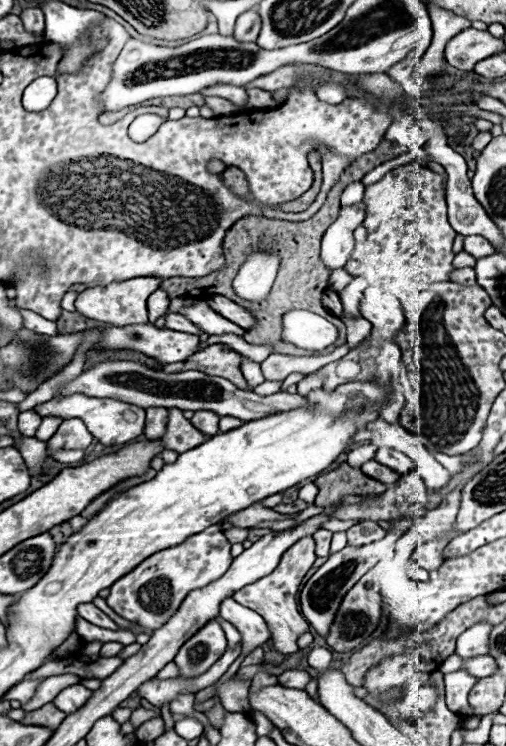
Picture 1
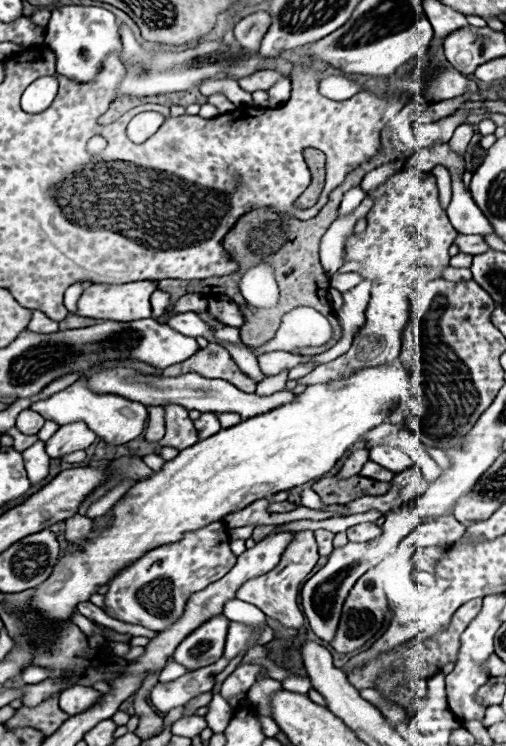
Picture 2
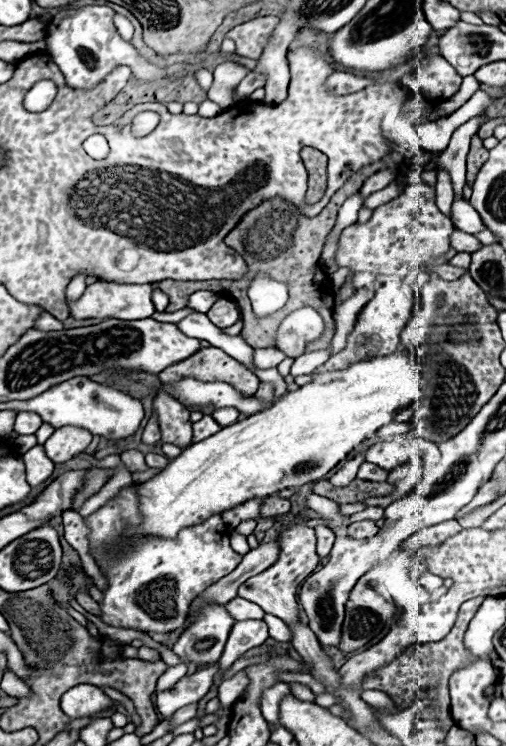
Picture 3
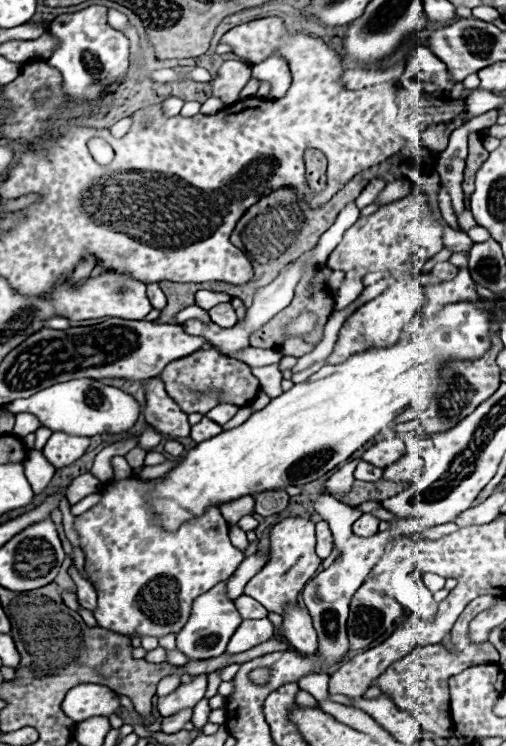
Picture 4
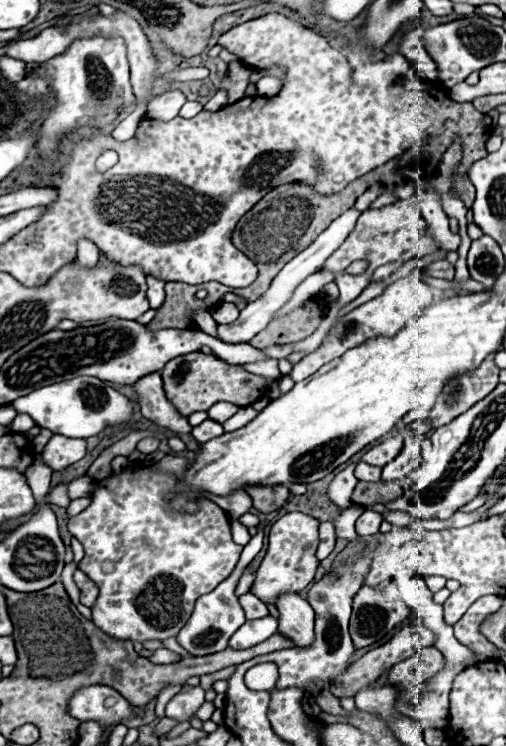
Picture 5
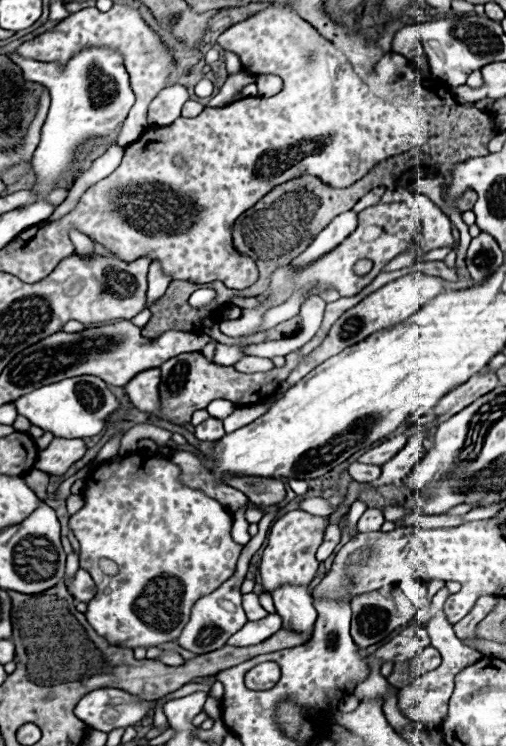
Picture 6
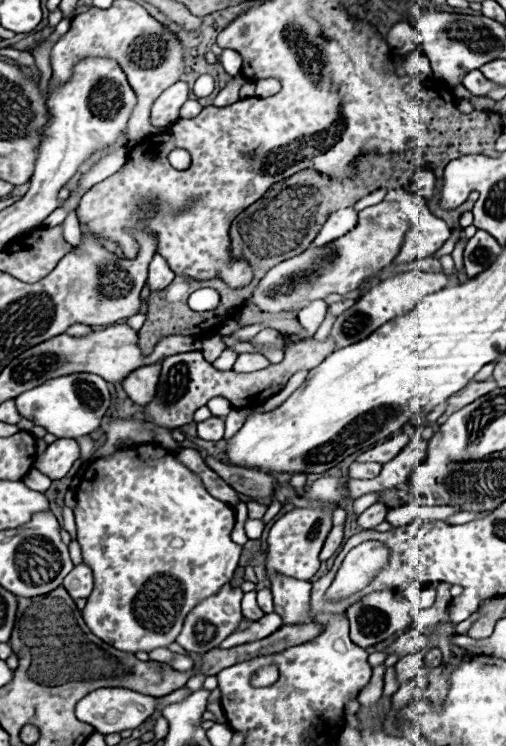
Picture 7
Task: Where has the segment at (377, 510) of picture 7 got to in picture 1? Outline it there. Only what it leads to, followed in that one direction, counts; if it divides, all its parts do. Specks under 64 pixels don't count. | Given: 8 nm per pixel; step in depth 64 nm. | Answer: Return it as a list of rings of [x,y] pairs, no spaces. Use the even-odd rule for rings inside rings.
[[[366,520],[348,528],[346,536],[348,536],[348,546],[364,546],[374,540],[382,540],[382,536],[386,536],[386,530],[382,530],[376,522]]]

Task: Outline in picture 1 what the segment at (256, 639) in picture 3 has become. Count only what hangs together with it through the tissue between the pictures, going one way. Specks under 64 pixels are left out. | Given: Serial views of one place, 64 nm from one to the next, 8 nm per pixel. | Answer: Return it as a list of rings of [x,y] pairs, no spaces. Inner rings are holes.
[[[218,616],[218,620],[220,620],[220,624],[222,624],[222,630],[226,632],[226,638],[228,638],[228,646],[232,646],[234,642],[240,642],[242,638],[240,638],[240,632],[230,624],[230,622],[226,622],[224,618],[220,618]]]

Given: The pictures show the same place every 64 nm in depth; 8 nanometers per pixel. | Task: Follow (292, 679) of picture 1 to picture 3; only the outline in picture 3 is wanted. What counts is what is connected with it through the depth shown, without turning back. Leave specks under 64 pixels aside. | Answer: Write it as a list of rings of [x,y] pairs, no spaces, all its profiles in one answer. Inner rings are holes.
[[[290,682],[290,690],[292,690],[292,694],[294,694],[296,698],[300,698],[300,700],[308,700],[308,702],[312,702],[312,700],[314,700],[314,694],[310,692],[310,688],[308,688],[306,684]]]

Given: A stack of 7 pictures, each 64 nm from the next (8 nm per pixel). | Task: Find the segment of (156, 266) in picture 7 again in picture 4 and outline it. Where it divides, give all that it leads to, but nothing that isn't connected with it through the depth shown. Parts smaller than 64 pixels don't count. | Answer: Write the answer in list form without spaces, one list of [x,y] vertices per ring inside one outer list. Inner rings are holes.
[[[156,282],[148,284],[148,298],[150,298],[150,302],[152,302],[152,306],[154,306],[156,310],[162,310],[162,308],[166,306],[166,296],[164,296],[164,292],[158,288]]]

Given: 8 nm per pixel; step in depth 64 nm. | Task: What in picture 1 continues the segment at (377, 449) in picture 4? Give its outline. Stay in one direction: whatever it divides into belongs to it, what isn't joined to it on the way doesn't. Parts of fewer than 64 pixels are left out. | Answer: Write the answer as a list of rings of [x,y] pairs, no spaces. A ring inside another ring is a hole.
[[[378,448],[374,460],[392,468],[392,470],[396,470],[398,474],[414,470],[414,462],[406,454],[398,452],[398,450],[392,450],[392,448]]]

